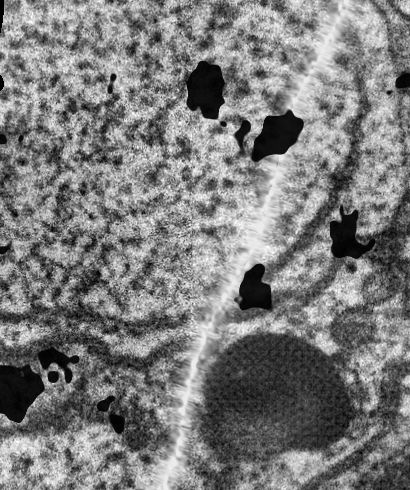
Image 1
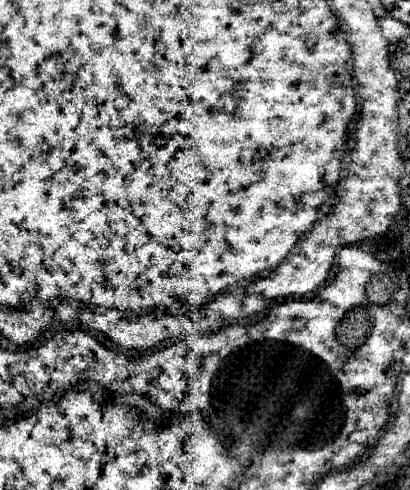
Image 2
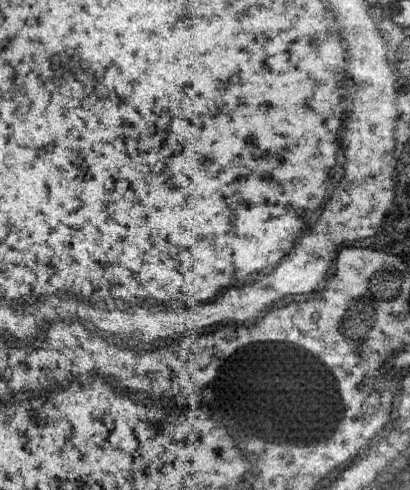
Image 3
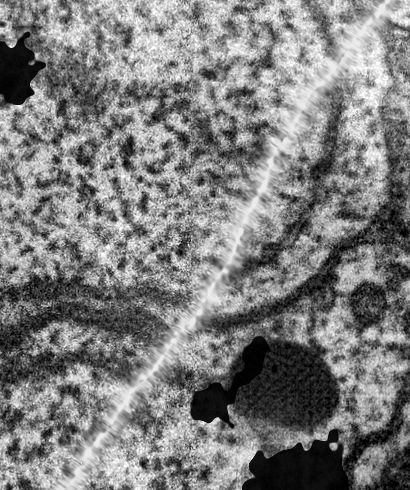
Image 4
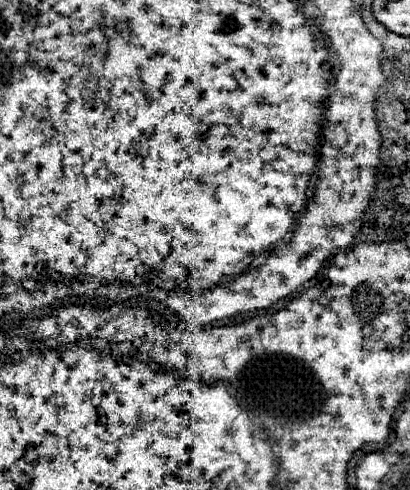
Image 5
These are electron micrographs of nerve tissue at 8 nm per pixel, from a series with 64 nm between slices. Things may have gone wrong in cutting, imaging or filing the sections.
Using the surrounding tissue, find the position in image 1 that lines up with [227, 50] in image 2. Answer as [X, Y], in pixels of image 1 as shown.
[225, 55]

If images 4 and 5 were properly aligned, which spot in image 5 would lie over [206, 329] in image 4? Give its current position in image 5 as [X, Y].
[205, 335]

